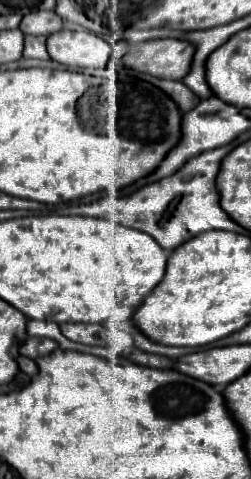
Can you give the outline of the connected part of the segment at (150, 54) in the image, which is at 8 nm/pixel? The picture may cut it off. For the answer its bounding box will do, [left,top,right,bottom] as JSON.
[122,39,194,79]

